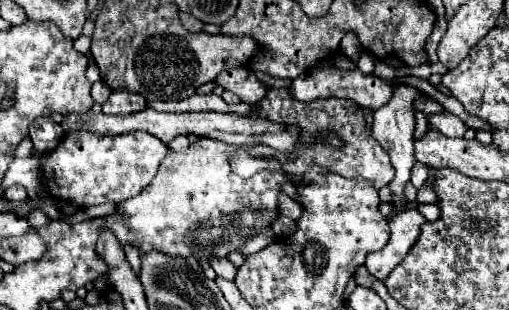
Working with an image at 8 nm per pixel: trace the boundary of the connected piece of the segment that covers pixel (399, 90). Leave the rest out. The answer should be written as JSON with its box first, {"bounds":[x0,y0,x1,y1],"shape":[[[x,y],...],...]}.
{"bounds":[373,80,421,212],"shape":[[[399,80],[391,82],[391,86],[393,86],[393,96],[391,96],[391,100],[389,100],[383,108],[375,110],[375,114],[373,114],[373,138],[389,152],[391,164],[393,164],[393,168],[395,168],[395,178],[391,180],[389,188],[391,188],[393,194],[395,194],[393,206],[395,206],[397,212],[401,212],[401,210],[405,208],[405,204],[407,204],[407,200],[403,198],[403,186],[405,186],[405,182],[409,180],[411,168],[413,168],[413,164],[415,164],[415,156],[413,156],[413,152],[415,152],[415,150],[413,150],[415,106],[413,106],[413,104],[415,104],[415,100],[421,96],[421,92],[419,92],[415,86],[409,86],[409,84],[399,82]]]}

